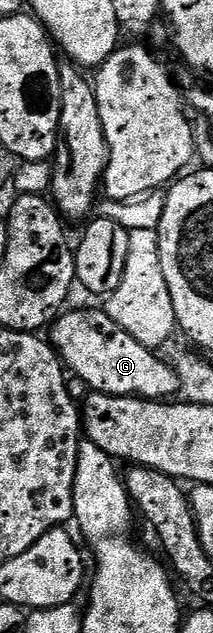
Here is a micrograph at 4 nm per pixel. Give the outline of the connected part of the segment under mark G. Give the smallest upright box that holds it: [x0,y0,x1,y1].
[50,307,180,401]

